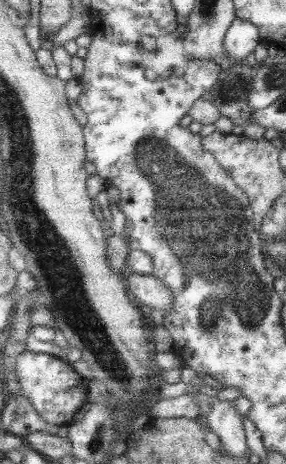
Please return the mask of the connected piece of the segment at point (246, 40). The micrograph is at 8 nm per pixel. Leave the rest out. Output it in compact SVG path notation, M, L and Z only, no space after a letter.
M235 18L223 35L223 52L231 61L245 59L261 42L258 30L253 24Z

